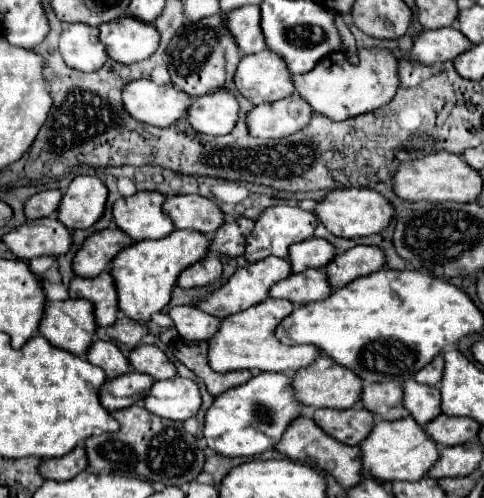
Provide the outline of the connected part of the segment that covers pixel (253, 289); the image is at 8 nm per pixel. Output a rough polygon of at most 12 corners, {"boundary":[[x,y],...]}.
{"boundary":[[269,256],[239,268],[197,308],[213,316],[247,310],[291,274]]}

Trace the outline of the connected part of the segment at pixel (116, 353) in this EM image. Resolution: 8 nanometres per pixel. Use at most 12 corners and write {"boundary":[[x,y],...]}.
{"boundary":[[95,340],[87,360],[105,370],[107,378],[129,372],[121,350]]}

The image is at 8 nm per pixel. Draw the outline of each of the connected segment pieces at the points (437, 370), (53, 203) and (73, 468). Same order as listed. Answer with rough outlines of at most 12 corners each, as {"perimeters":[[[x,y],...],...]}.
{"perimeters":[[[435,356],[415,374],[419,384],[435,386],[441,382],[445,360]],[[43,190],[25,204],[27,220],[55,216],[61,190]],[[85,446],[39,466],[47,480],[71,480],[87,470]]]}

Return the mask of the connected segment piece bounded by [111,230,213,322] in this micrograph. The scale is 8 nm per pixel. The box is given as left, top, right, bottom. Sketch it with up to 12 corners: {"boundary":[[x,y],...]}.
{"boundary":[[173,230],[113,260],[119,308],[137,322],[171,300],[211,238]]}

